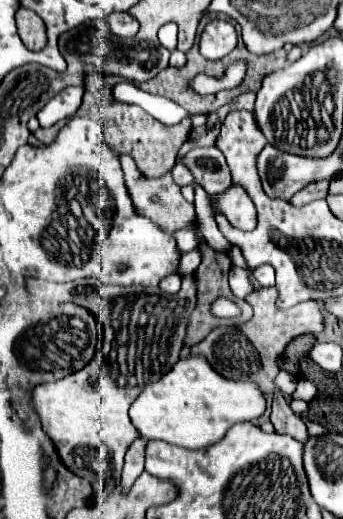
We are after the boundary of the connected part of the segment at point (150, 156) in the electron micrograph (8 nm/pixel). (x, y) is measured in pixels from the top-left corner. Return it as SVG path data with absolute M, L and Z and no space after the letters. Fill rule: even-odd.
M88 76L86 78L86 94L82 100L82 106L78 110L78 116L90 116L102 122L104 126L104 138L106 142L120 154L130 154L140 172L144 172L144 176L148 178L158 178L160 174L166 174L172 170L174 166L174 158L178 154L180 144L186 142L190 130L192 130L192 122L190 116L184 118L180 124L176 126L164 126L162 122L154 120L146 110L142 110L140 114L132 114L132 104L124 104L124 102L116 102L112 96L112 86L114 82L104 80L102 76ZM120 110L124 110L124 114L120 114ZM120 134L132 134L132 138L120 138Z

